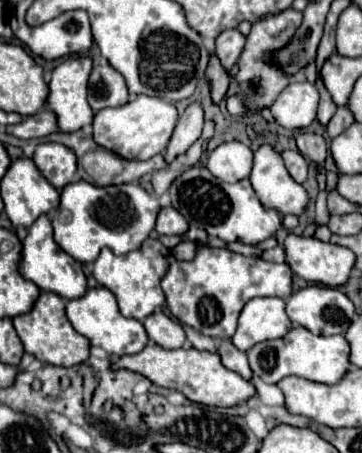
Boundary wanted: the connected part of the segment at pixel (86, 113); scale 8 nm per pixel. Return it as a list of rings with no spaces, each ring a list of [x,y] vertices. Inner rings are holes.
[[[73,57],[57,65],[51,73],[49,81],[49,95],[47,95],[47,105],[51,111],[57,115],[57,125],[61,133],[75,133],[83,129],[85,125],[91,125],[93,121],[93,109],[87,103],[87,79],[91,71],[91,59],[89,57]]]

